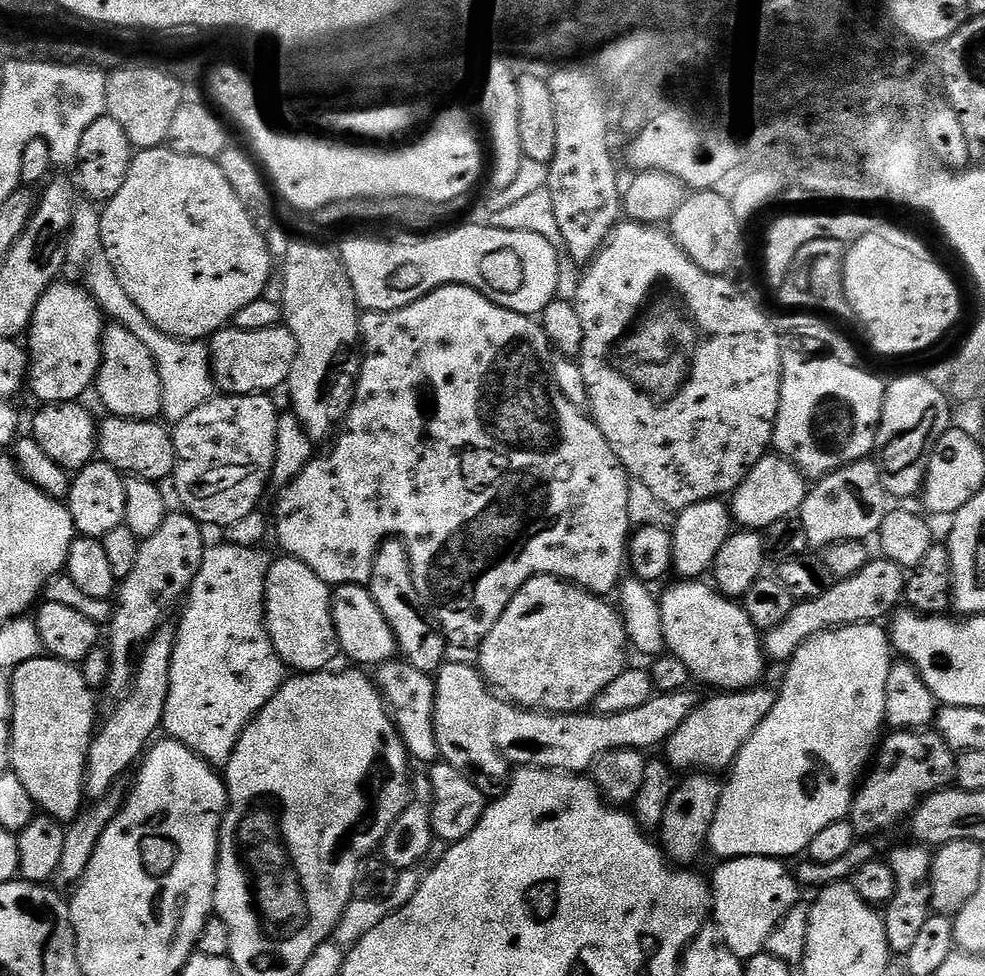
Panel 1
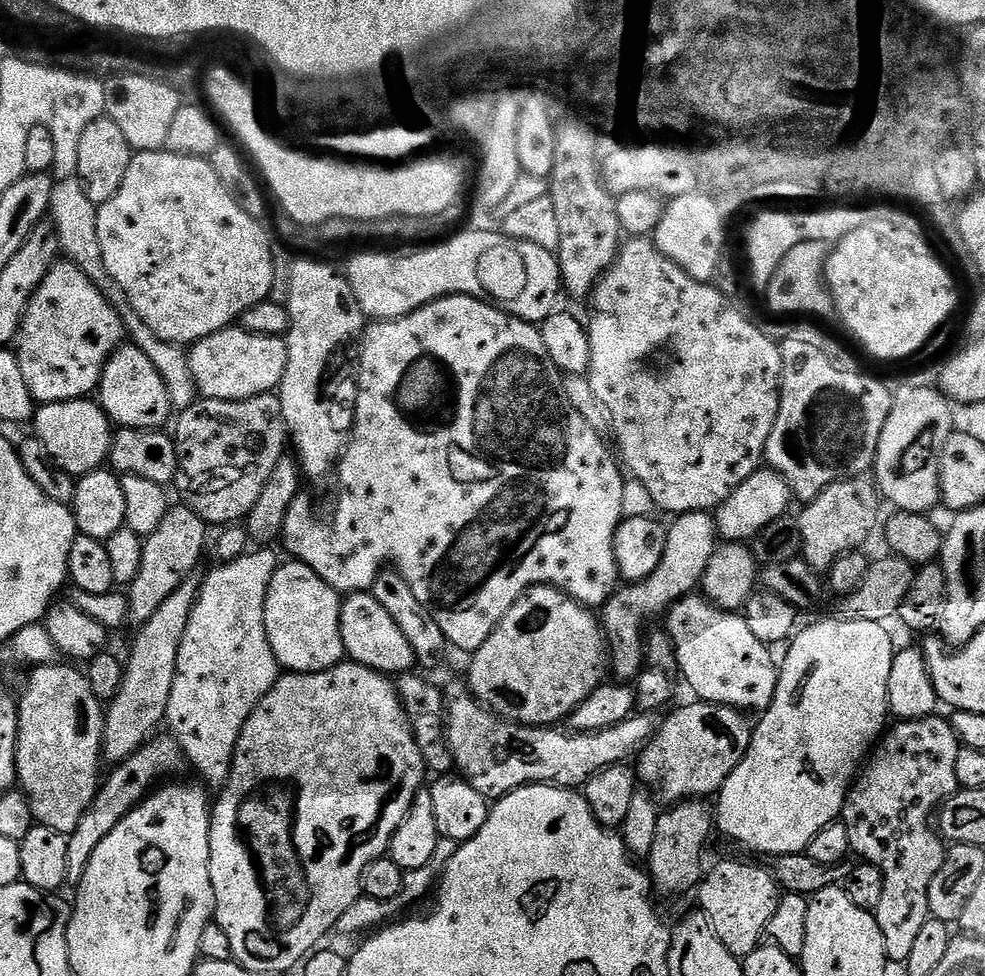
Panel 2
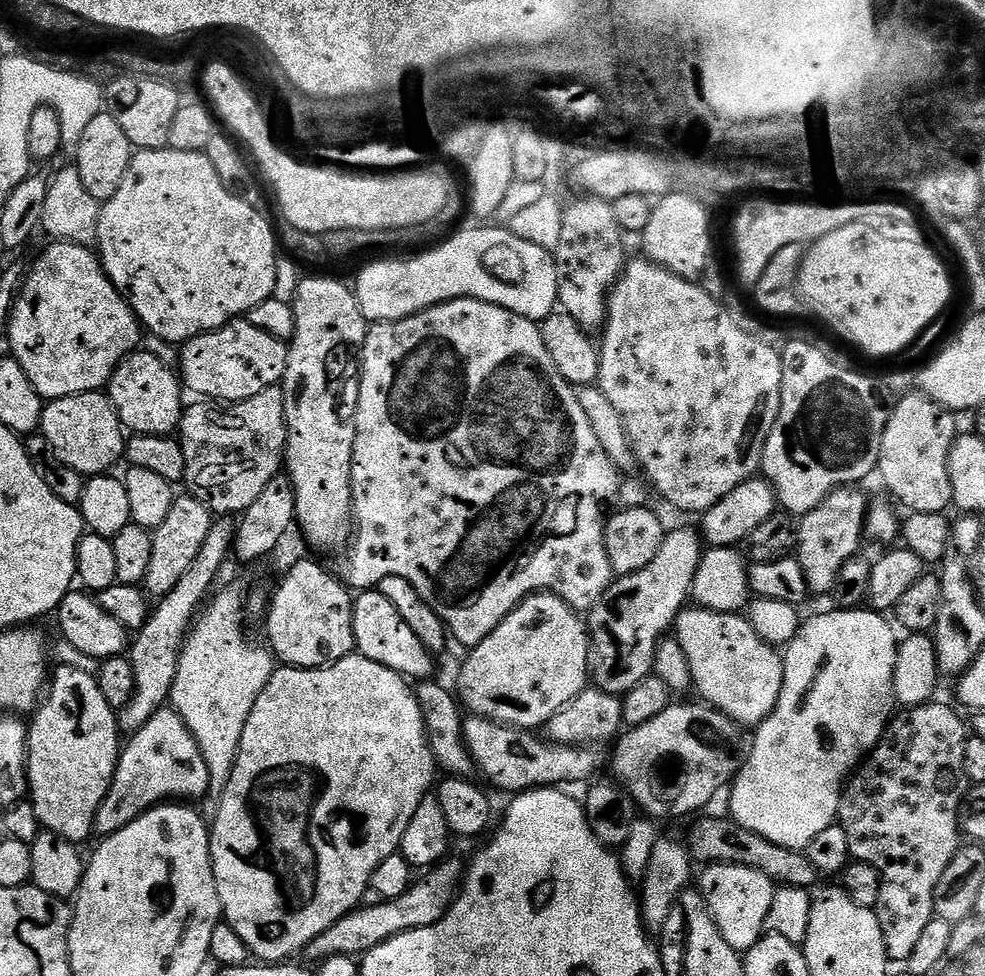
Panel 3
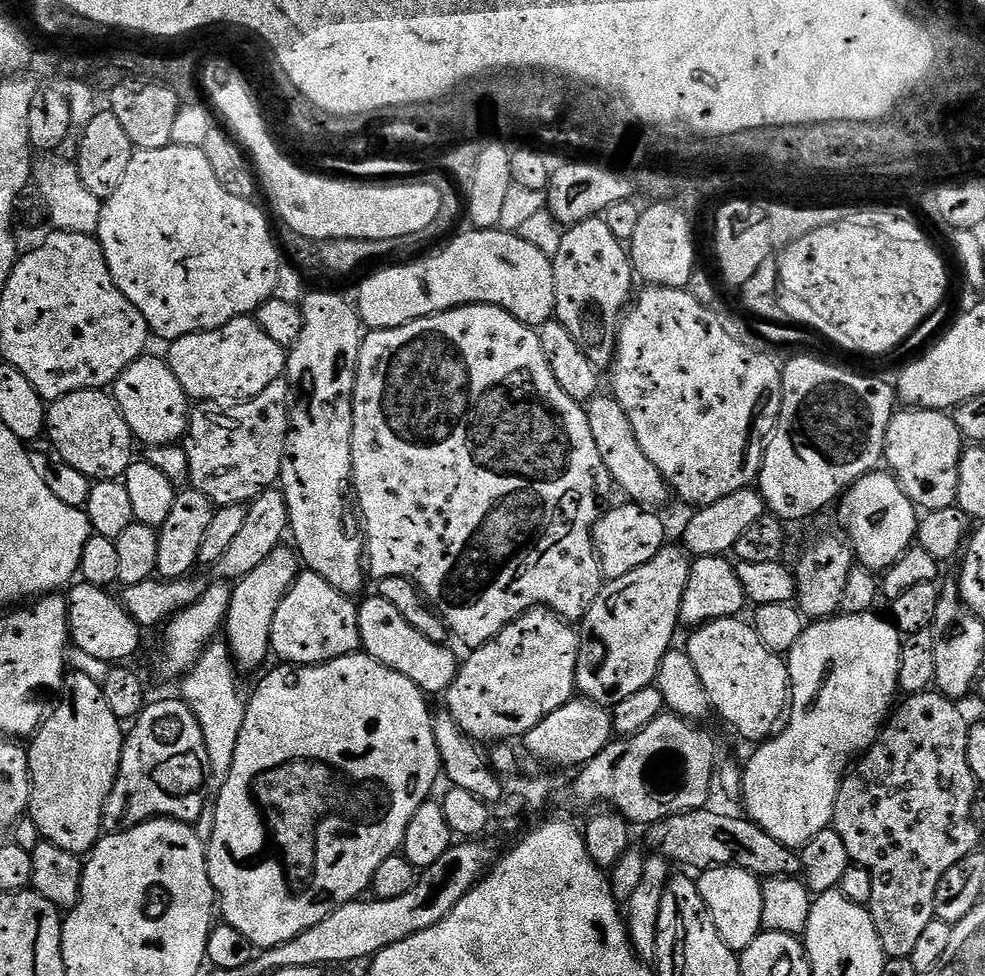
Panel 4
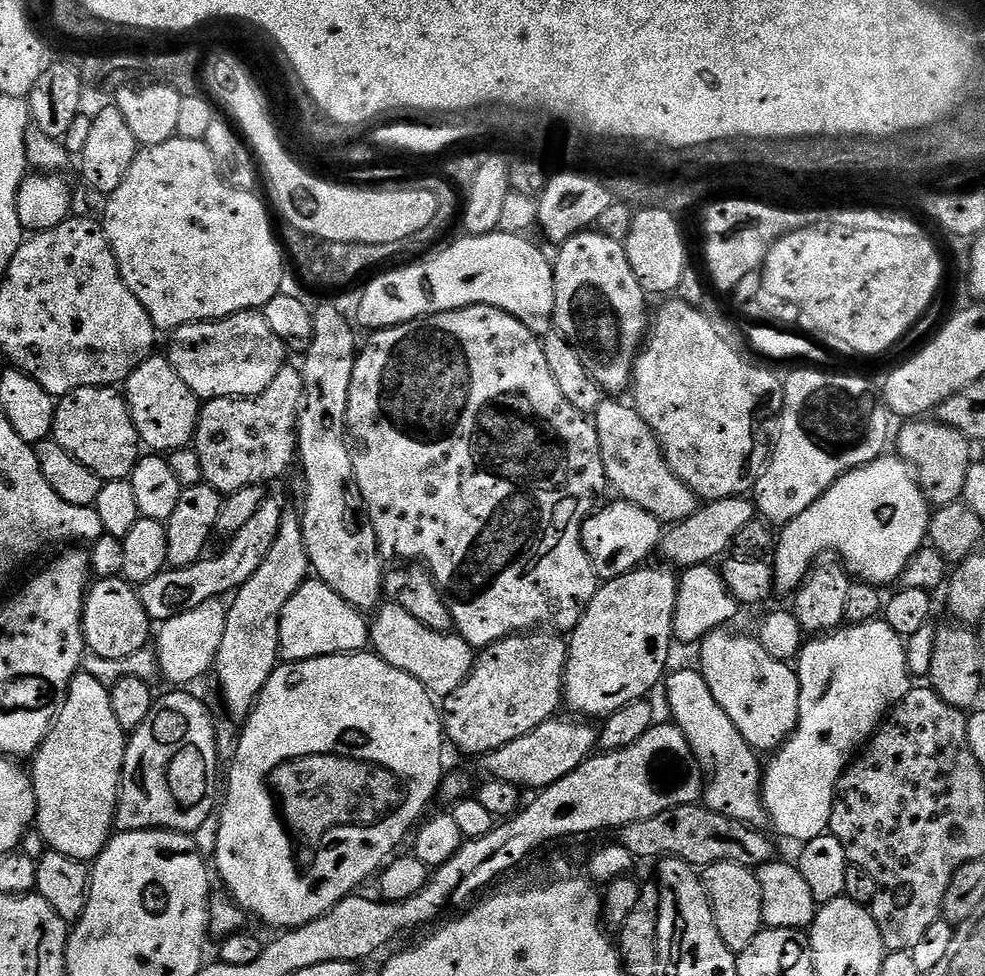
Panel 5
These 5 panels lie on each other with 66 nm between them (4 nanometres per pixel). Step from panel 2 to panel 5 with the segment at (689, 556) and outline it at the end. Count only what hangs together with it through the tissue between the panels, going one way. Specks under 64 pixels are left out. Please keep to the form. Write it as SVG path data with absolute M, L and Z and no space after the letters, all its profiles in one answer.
M671 567L635 568L630 574L622 574L622 578L603 581L597 587L590 606L582 614L578 626L570 634L568 645L568 661L564 667L564 699L563 703L573 708L573 713L584 718L606 718L622 706L635 700L643 700L652 687L665 679L668 664L668 651L674 645L672 623L678 602L678 576Z

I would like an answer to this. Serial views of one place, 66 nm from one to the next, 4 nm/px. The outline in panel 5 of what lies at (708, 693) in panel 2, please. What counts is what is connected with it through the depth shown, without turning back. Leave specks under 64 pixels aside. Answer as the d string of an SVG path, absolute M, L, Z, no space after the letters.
M717 630L704 637L698 645L700 664L698 671L706 678L706 686L710 686L710 694L714 694L714 702L726 710L730 722L738 726L738 734L746 738L751 748L760 754L771 754L792 739L792 731L800 720L798 714L798 698L800 697L800 683L796 677L796 669L791 663L770 658L766 650L762 650L759 639L755 635L739 636L732 630Z

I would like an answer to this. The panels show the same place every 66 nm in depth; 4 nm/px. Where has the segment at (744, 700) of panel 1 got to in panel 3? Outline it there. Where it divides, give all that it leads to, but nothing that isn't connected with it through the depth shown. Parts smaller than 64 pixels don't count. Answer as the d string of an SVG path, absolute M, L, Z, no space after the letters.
M703 702L696 704L669 704L658 718L650 718L642 726L625 731L615 741L610 752L610 768L615 783L628 793L632 803L645 817L657 822L676 820L679 816L688 816L691 812L700 812L720 791L735 780L742 763L742 748L740 752L740 735L742 729L726 714L722 714Z

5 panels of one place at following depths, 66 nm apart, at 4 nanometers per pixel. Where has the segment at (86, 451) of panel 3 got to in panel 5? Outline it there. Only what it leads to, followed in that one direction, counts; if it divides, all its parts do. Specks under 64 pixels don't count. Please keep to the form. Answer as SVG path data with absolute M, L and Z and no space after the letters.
M79 388L70 394L59 397L56 400L56 413L54 414L54 426L52 427L51 439L66 450L82 466L94 470L102 481L127 480L132 475L134 466L139 462L142 455L140 435L132 421L132 415L128 409L128 401L124 398L123 391L111 388Z

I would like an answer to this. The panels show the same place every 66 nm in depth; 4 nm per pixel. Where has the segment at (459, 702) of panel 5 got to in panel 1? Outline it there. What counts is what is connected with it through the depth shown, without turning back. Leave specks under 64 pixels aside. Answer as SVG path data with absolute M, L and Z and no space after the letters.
M556 576L530 578L480 644L480 675L509 704L521 708L542 712L587 709L629 663L628 630L619 611L608 603Z

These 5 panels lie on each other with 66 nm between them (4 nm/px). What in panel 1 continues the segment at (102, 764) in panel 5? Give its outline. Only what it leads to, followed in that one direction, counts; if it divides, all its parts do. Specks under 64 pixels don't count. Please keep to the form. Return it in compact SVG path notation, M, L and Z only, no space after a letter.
M41 654L11 669L12 767L30 790L37 809L53 820L71 822L86 804L84 775L88 751L98 732L94 689L86 686L79 667Z

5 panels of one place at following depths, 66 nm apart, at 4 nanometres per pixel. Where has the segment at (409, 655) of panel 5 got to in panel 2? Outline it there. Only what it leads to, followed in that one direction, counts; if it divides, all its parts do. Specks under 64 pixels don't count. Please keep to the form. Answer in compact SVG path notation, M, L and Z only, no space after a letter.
M354 592L343 597L340 625L344 651L351 663L383 672L392 678L411 673L417 667L418 661L414 654L414 646L410 646L410 638L402 634L398 622L390 618L382 602L378 602L378 598L374 598L371 592Z

